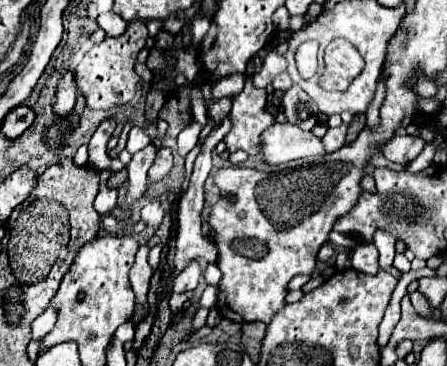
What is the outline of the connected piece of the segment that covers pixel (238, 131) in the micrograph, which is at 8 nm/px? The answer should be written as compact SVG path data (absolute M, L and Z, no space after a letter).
M247 78L245 90L233 96L231 100L233 108L229 116L233 126L229 134L223 138L223 142L227 144L229 152L245 150L249 156L255 156L261 150L259 148L261 132L275 122L275 118L265 112L267 90L253 86L251 78Z

